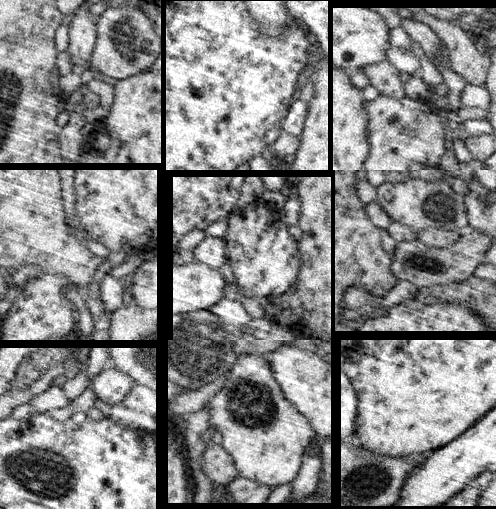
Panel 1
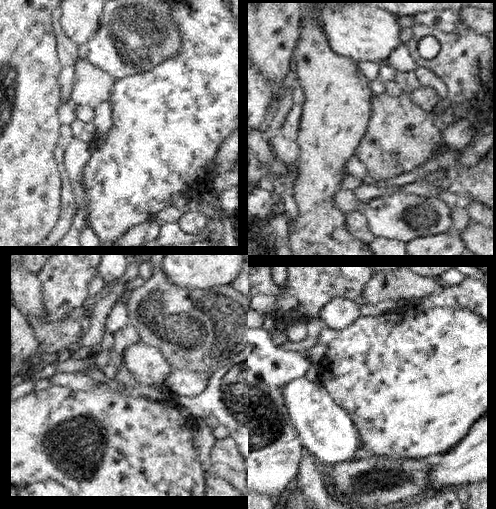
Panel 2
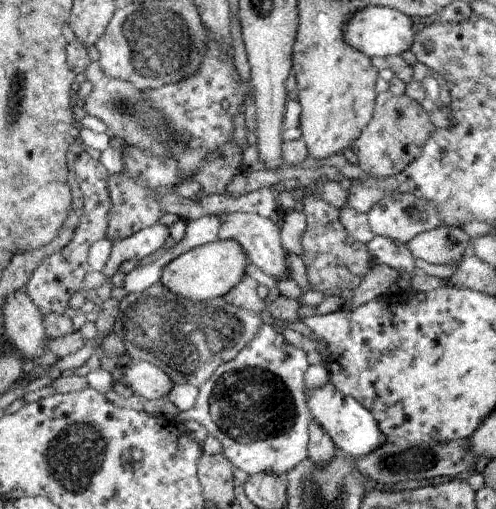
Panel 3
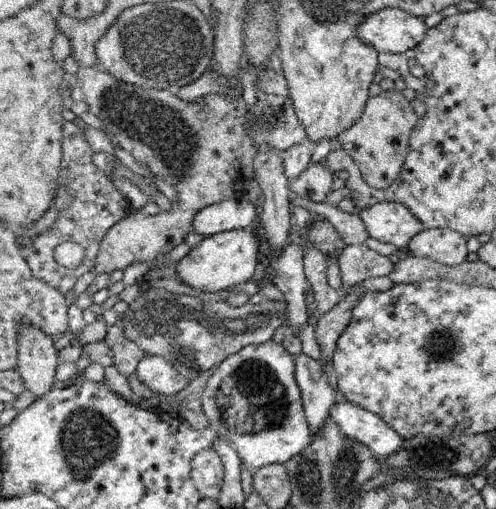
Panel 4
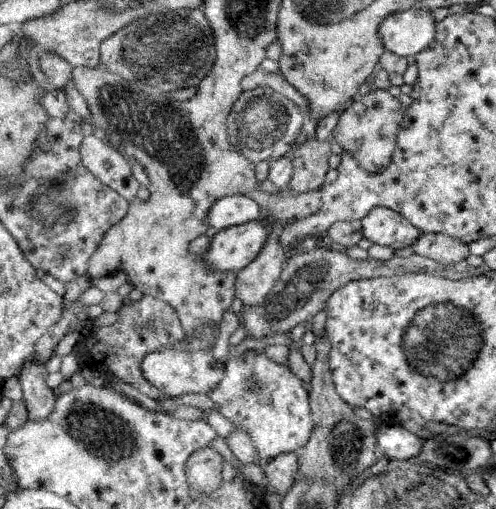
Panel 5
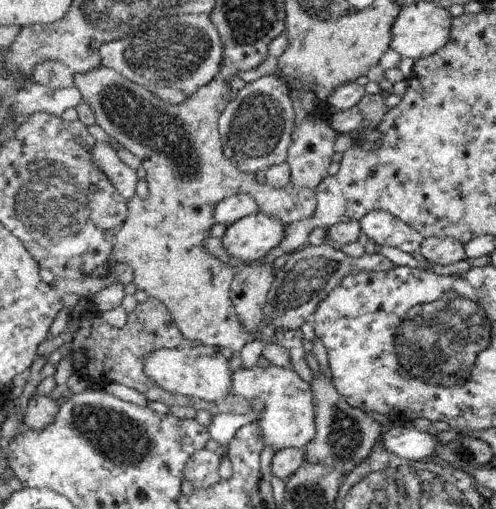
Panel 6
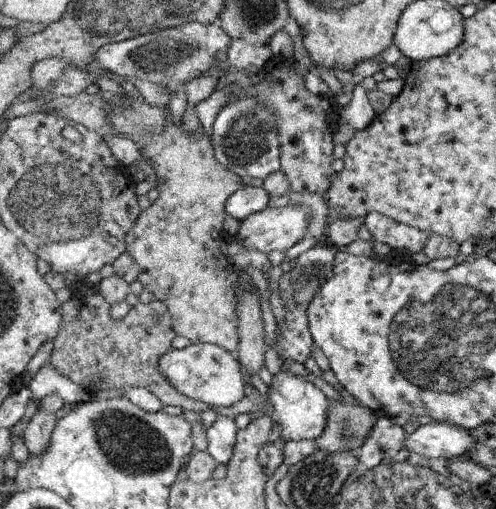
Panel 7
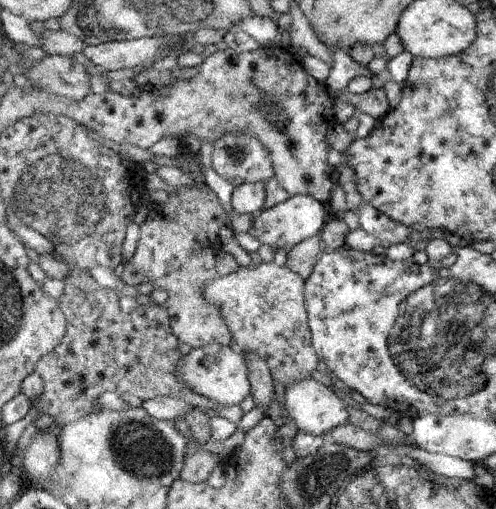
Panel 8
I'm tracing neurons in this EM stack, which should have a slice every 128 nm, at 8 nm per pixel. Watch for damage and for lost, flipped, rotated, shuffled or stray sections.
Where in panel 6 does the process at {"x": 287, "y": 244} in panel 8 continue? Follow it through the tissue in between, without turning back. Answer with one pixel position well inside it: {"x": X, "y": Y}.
{"x": 255, "y": 237}

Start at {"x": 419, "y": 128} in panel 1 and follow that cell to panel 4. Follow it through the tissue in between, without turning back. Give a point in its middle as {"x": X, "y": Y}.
{"x": 379, "y": 144}

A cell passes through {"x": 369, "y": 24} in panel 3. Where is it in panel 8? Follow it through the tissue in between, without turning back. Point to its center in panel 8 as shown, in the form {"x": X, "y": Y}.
{"x": 437, "y": 27}

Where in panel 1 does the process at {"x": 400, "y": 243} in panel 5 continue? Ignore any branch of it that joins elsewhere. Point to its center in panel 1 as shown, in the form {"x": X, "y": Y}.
{"x": 419, "y": 205}

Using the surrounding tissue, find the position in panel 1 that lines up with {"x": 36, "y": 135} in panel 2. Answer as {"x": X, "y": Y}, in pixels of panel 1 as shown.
{"x": 42, "y": 137}

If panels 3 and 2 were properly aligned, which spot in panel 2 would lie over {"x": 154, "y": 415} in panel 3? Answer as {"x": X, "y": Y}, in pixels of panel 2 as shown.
{"x": 165, "y": 402}

